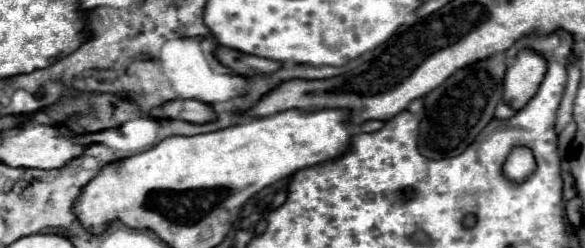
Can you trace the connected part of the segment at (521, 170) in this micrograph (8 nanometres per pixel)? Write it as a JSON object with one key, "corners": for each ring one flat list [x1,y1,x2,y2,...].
{"corners":[[514,148,504,164,504,176,514,182,522,182,526,176,532,174,532,170,534,170,534,158,528,148]]}

